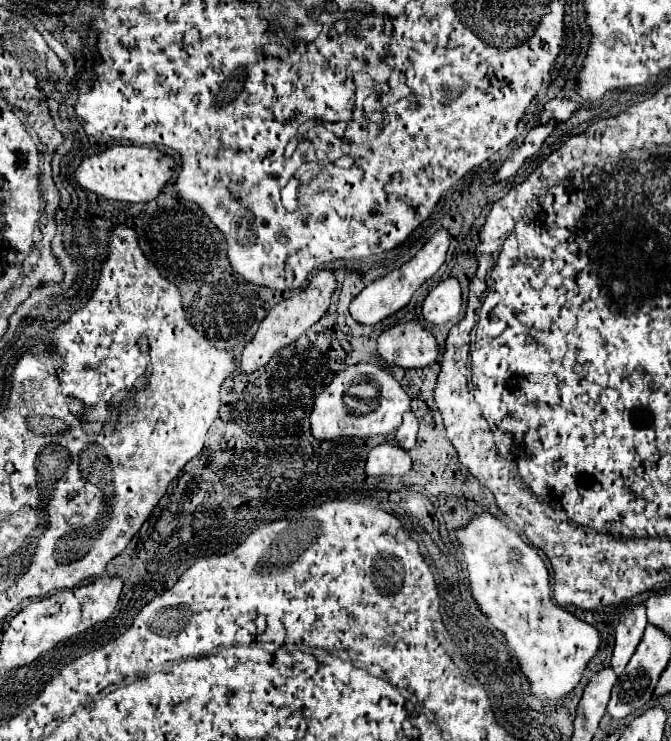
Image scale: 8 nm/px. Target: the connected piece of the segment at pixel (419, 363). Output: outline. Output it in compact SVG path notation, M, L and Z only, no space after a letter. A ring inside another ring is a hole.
M411 320L395 324L377 340L377 354L401 368L425 368L439 356L435 334L425 324Z

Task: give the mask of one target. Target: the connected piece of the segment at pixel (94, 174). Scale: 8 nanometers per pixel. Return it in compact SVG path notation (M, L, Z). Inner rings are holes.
M111 146L107 152L85 158L77 168L77 182L95 194L125 202L151 202L171 180L175 160L149 146Z

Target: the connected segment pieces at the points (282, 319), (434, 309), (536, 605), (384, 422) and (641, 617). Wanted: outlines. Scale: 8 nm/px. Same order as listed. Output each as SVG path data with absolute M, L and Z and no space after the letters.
M325 268L319 270L307 284L307 288L303 288L301 292L285 298L283 302L275 304L269 314L263 318L263 322L259 324L259 330L255 334L255 338L243 348L241 352L241 360L239 360L239 368L243 374L251 374L257 368L265 366L279 348L283 348L285 344L291 344L293 340L297 340L309 326L313 326L329 308L331 304L331 296L337 290L337 280L335 280L335 272Z
M457 278L439 282L423 302L423 316L429 324L445 324L455 320L461 310L461 290Z
M481 512L471 520L467 528L457 530L457 542L461 544L461 550L465 554L471 588L479 602L479 608L491 618L493 626L497 626L499 632L507 636L509 648L517 654L521 670L531 682L533 696L551 702L569 694L579 684L587 662L599 650L601 644L599 632L591 624L579 620L571 612L567 612L565 608L553 602L549 588L549 572L537 550L529 546L529 542L525 542L515 530L509 530L503 522L499 522L491 514Z
M375 364L347 366L335 374L333 382L317 396L311 412L311 434L319 440L337 440L343 434L375 436L391 434L401 426L401 416L409 410L409 394L395 376Z
M637 604L631 610L623 610L617 630L615 630L615 650L611 658L611 666L617 674L625 670L625 664L633 656L637 644L641 642L641 632L645 632L647 616L645 606Z

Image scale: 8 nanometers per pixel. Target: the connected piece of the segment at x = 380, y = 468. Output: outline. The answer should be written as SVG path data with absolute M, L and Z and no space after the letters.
M383 442L375 448L371 448L367 466L365 466L365 472L373 474L373 476L385 476L385 474L403 476L409 470L411 470L409 452L405 452L397 444L389 444L389 442Z

